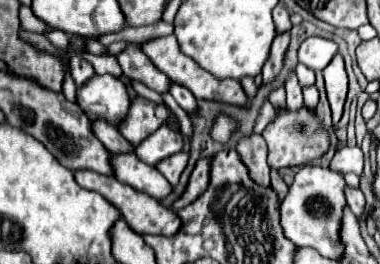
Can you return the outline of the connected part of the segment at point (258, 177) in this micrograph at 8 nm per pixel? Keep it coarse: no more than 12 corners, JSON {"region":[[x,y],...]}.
{"region":[[262,134],[238,140],[236,152],[258,184],[270,186]]}

